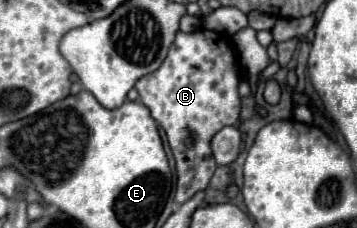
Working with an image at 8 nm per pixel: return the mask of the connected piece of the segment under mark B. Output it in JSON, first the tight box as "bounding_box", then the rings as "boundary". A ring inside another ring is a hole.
{"bounding_box":[136,29,240,203],"boundary":[[[196,29],[190,33],[178,31],[162,67],[136,83],[140,103],[150,109],[152,119],[166,131],[176,161],[178,203],[184,203],[194,193],[206,189],[214,175],[216,161],[212,157],[210,141],[222,127],[236,125],[240,119],[238,83],[240,63],[230,45],[230,37],[210,29]]]}

